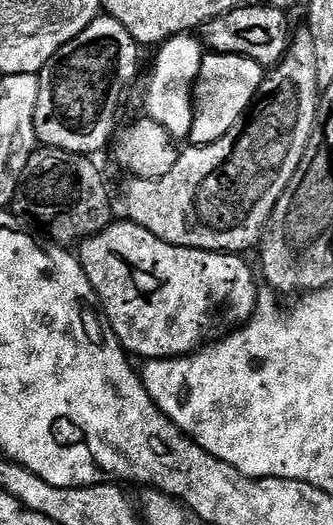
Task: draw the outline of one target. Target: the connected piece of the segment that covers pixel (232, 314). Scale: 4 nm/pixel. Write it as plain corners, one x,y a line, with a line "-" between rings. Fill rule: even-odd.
114,221
98,235
90,235
80,244
79,258
89,284
97,294
104,318
130,356
138,355
141,361
180,359
182,355
192,355
210,341
244,327
256,314
257,279
245,260
248,258
237,253
171,245
137,223
124,222

